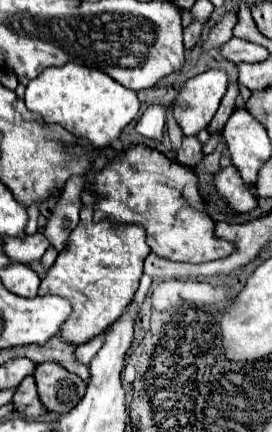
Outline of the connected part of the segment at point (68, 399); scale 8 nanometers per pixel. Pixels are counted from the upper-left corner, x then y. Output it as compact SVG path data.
M57 362L37 364L33 376L39 388L41 402L49 412L65 414L79 404L81 396L85 396L87 384Z

